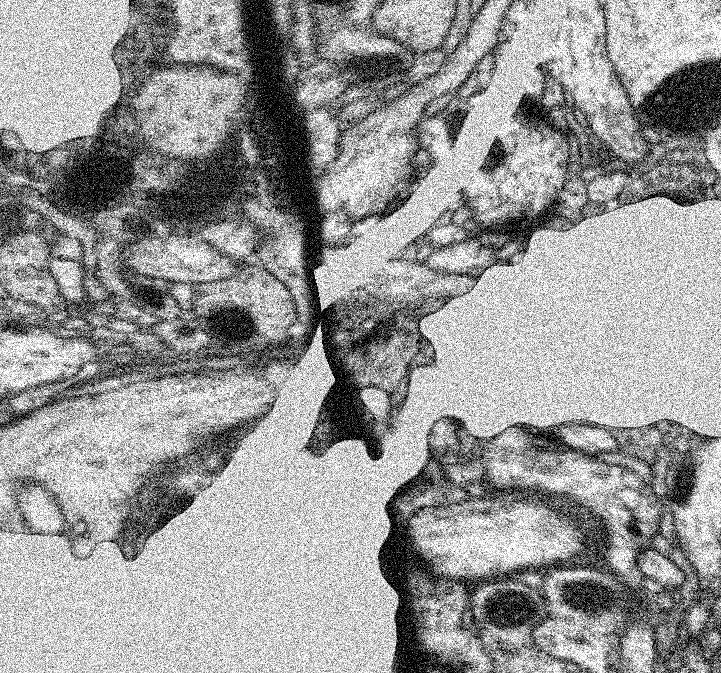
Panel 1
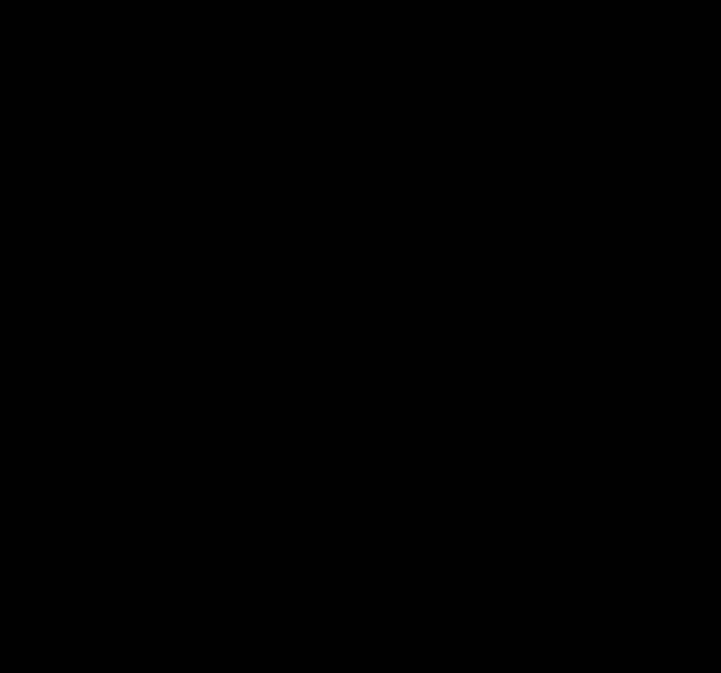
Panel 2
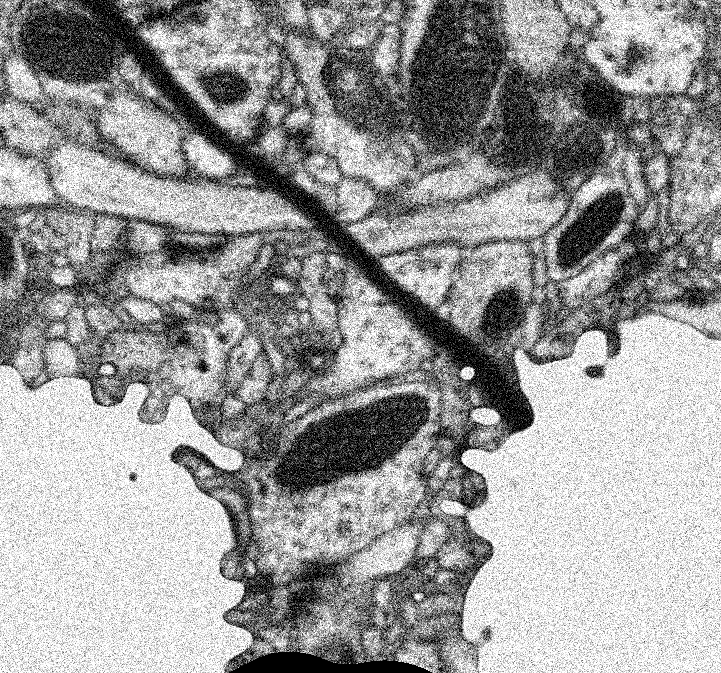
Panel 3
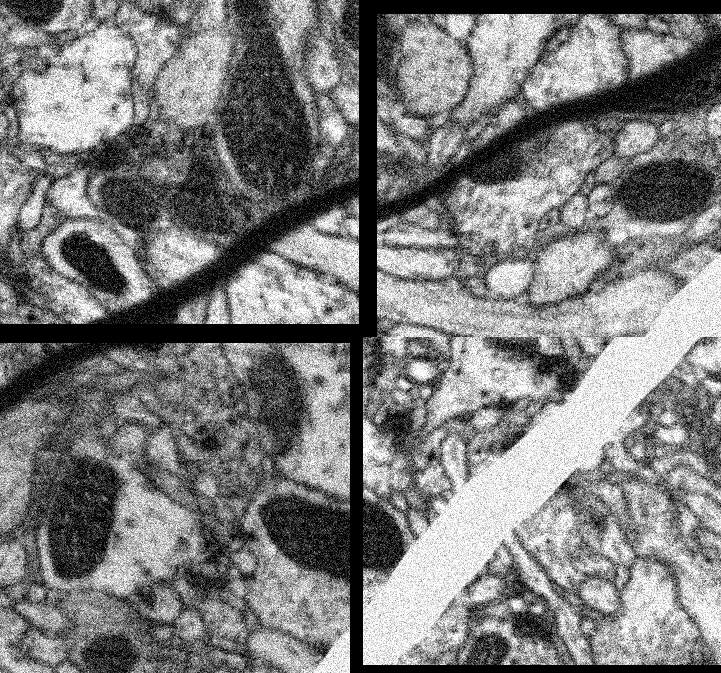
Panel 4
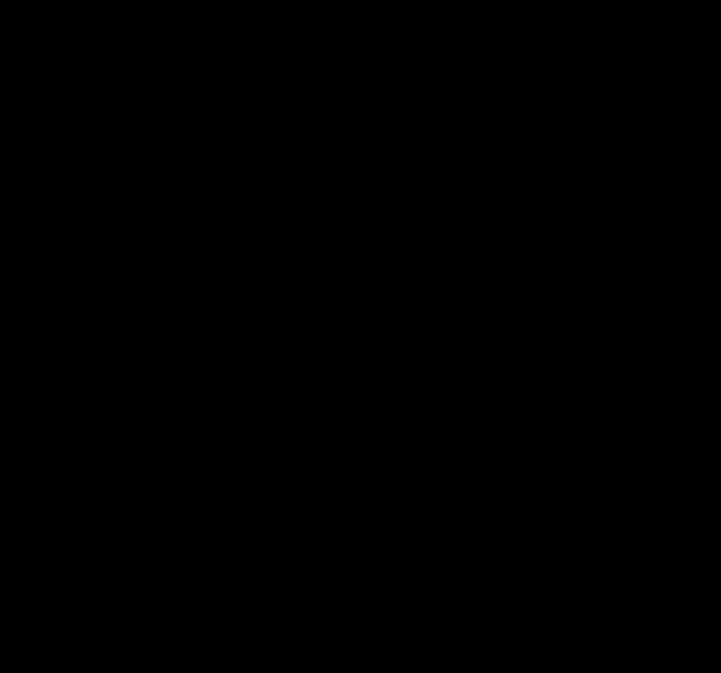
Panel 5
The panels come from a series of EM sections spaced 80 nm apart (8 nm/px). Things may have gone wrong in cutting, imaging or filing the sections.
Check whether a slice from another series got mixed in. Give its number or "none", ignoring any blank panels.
none

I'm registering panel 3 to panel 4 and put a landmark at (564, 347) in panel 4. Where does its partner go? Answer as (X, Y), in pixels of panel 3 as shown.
(132, 243)

